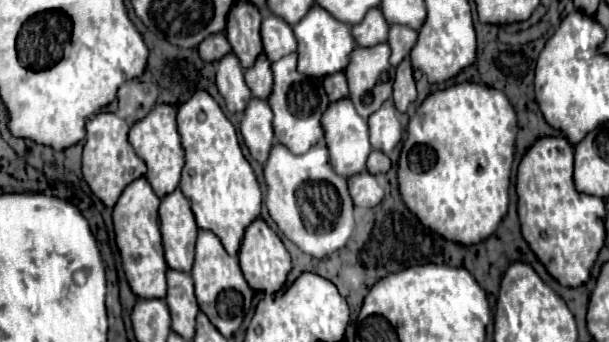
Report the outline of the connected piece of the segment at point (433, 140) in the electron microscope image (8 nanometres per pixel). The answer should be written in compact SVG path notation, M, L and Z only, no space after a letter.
M462 82L426 96L408 122L408 136L398 160L400 194L410 212L430 230L450 242L478 244L500 224L508 208L508 180L514 162L516 114L504 92L490 86Z

